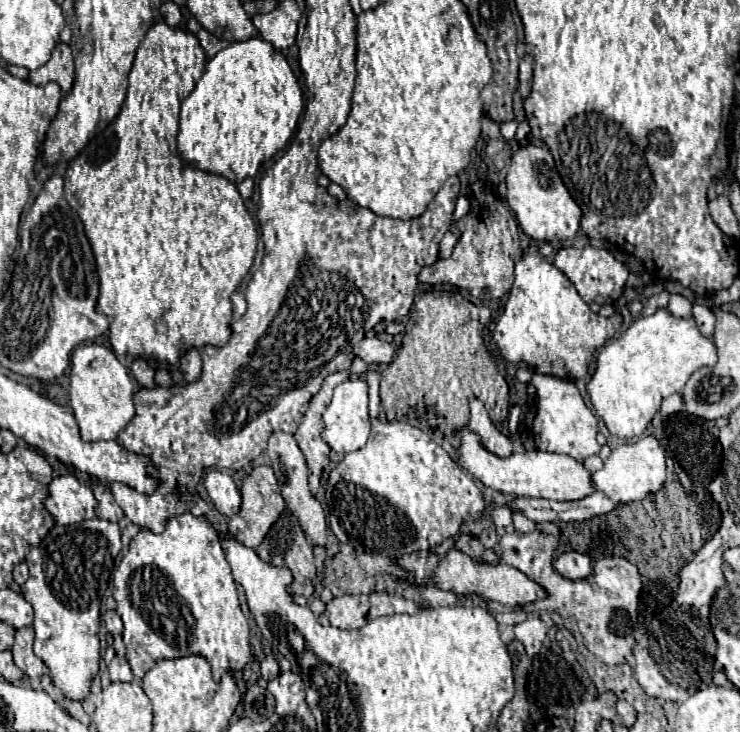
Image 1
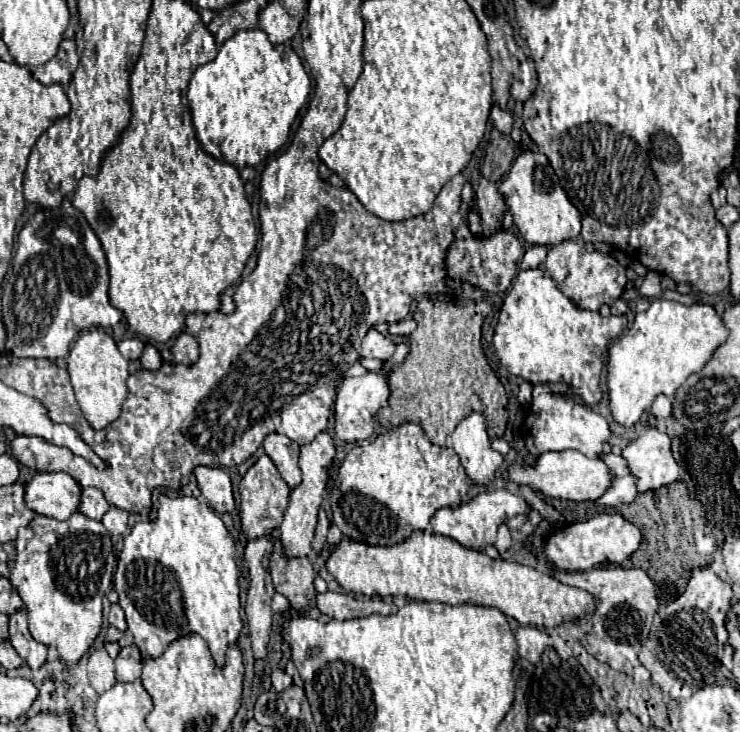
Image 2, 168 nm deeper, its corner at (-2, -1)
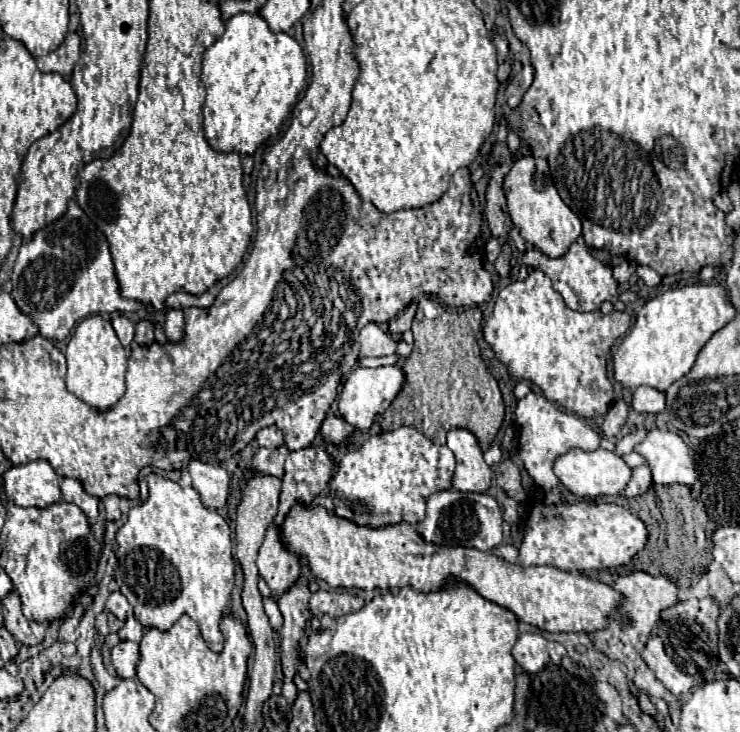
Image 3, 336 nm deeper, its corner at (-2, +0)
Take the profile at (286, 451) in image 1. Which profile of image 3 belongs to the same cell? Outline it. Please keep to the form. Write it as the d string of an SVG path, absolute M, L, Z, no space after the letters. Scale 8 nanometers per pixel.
M268 426L268 428L262 428L258 434L256 434L256 440L262 448L280 448L284 446L284 434L276 428L276 426Z

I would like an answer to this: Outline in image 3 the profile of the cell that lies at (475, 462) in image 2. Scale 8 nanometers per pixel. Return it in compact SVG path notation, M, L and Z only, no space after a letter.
M454 428L448 432L448 448L456 456L454 488L460 492L486 492L494 472L484 462L476 436L466 428Z

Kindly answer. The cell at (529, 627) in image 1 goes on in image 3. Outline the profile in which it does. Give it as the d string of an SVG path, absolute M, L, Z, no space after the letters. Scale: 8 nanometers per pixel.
M526 632L526 634L518 636L518 640L512 648L512 656L528 674L534 674L550 662L546 646L548 646L548 640L544 636Z

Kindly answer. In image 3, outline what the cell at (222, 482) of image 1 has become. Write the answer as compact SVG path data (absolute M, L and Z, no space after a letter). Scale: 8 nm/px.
M190 460L188 472L192 476L192 486L198 490L202 504L206 508L218 510L218 508L226 506L226 498L228 498L228 490L230 490L230 478L222 466Z

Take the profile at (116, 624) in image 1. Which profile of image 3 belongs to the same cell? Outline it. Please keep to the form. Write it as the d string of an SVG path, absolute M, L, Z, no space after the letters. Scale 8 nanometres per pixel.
M120 592L110 594L110 598L106 602L106 610L112 612L118 620L126 620L132 614L132 606L128 604L128 600Z

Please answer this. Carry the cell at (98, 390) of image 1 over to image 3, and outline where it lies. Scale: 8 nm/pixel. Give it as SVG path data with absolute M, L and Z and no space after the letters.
M88 316L76 326L66 348L66 362L68 362L66 374L68 390L94 410L106 412L122 398L128 354L118 342L112 324L102 316Z

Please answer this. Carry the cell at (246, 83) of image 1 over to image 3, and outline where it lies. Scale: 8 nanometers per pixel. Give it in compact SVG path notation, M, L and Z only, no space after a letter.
M236 14L226 22L224 36L204 52L202 84L206 88L204 102L204 135L218 152L236 152L240 156L254 154L260 144L278 136L300 92L306 88L306 58L300 44L288 34L270 32L268 24L258 14Z

